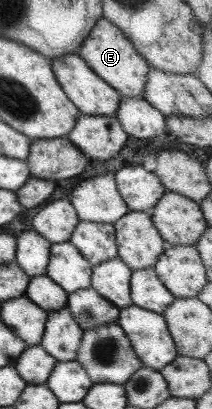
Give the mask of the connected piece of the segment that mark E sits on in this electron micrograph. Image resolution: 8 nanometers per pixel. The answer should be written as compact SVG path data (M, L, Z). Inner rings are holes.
M100 17L87 37L81 43L77 55L100 78L119 95L140 99L150 68L147 62L134 50L128 39L113 24Z

